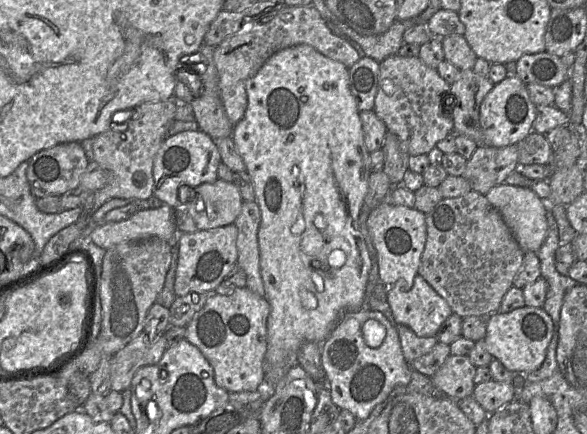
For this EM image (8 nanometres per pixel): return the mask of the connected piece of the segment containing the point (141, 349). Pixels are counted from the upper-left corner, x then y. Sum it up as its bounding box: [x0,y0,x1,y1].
[110,332,167,392]

